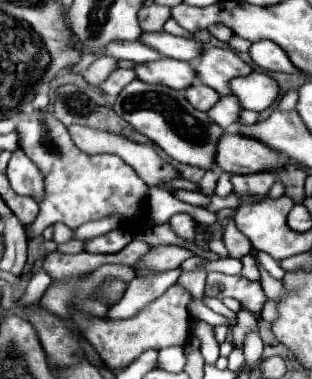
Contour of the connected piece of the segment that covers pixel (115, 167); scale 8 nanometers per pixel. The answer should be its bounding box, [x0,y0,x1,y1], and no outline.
[16,109,148,238]

